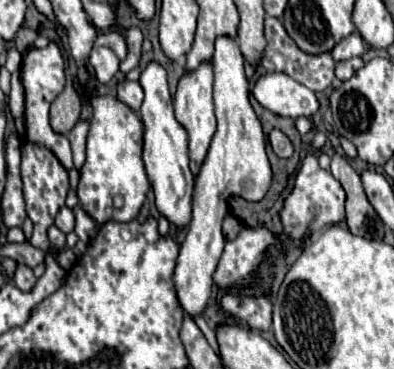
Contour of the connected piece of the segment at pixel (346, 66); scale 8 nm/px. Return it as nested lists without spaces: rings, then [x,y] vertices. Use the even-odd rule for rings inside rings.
[[[355,57],[355,59],[347,59],[347,61],[339,61],[335,63],[335,77],[341,79],[341,81],[347,81],[351,79],[351,75],[363,65],[361,57]]]

